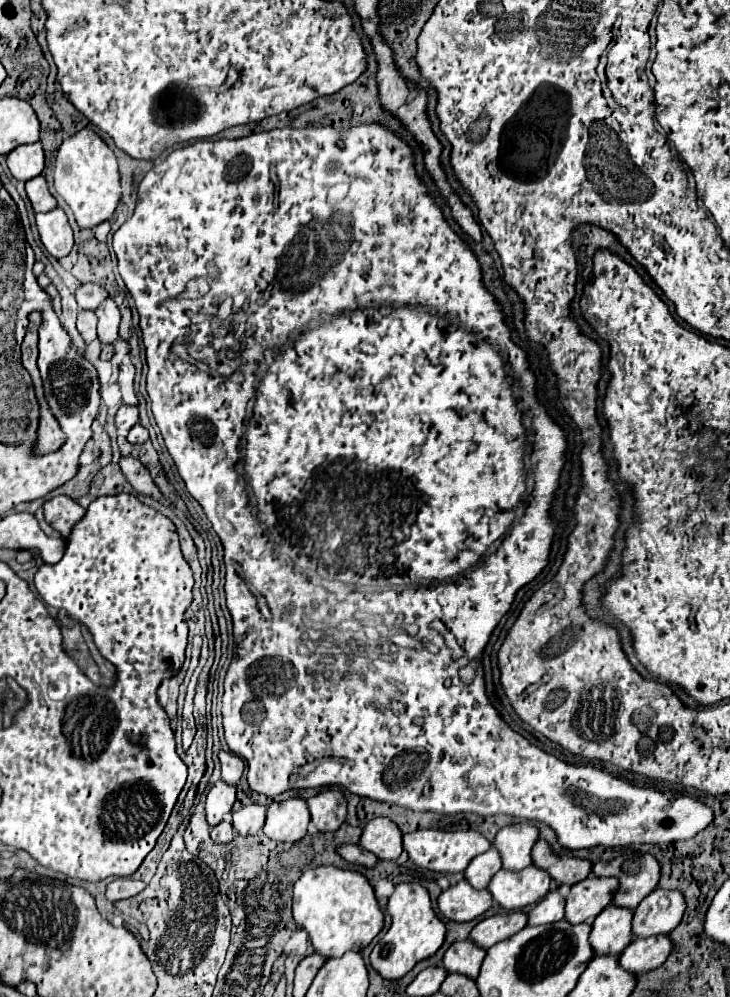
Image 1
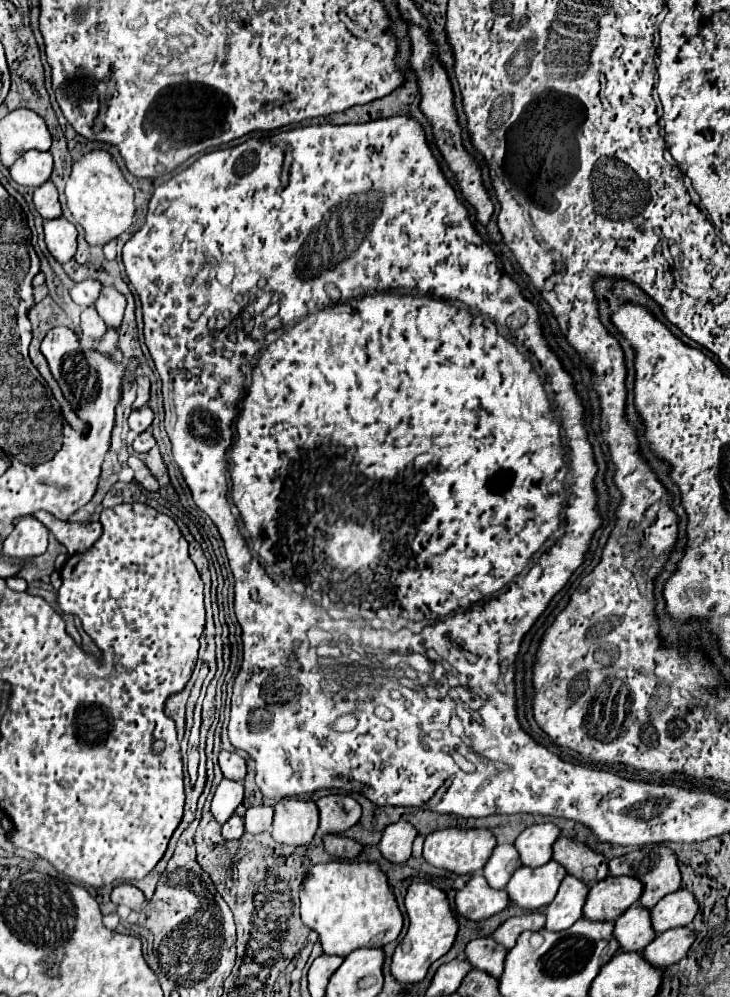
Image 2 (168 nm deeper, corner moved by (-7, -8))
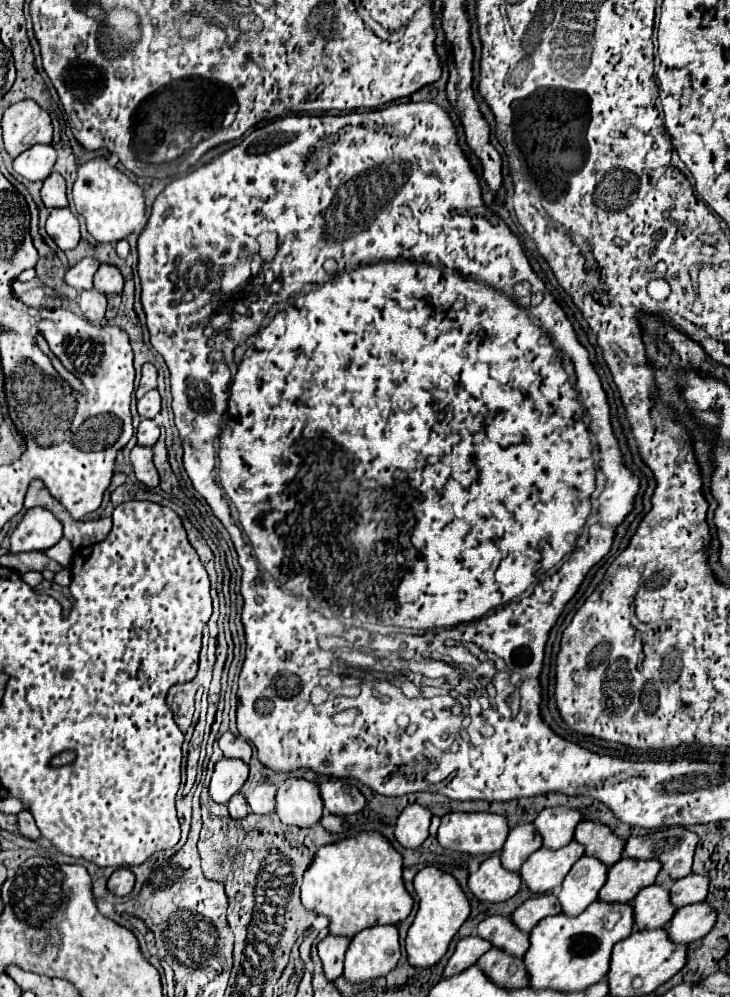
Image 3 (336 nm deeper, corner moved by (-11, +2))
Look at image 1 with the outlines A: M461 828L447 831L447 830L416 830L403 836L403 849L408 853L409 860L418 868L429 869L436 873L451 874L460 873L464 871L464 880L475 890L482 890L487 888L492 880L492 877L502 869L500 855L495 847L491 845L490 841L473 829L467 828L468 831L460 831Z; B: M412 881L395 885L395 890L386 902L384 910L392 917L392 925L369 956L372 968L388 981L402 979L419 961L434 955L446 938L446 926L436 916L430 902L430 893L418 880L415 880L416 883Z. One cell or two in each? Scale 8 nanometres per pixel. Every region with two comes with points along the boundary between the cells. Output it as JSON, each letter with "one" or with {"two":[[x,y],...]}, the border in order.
{"A":{"two":[[492,846],[478,854],[465,867],[464,871]]},"B":"one"}

